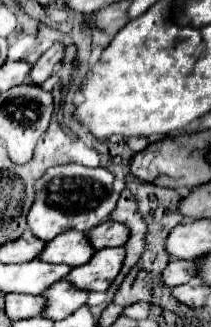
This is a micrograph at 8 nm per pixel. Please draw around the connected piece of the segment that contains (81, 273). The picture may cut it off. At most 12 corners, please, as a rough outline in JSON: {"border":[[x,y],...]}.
{"border":[[123,248],[97,250],[65,280],[105,292],[119,274]]}

